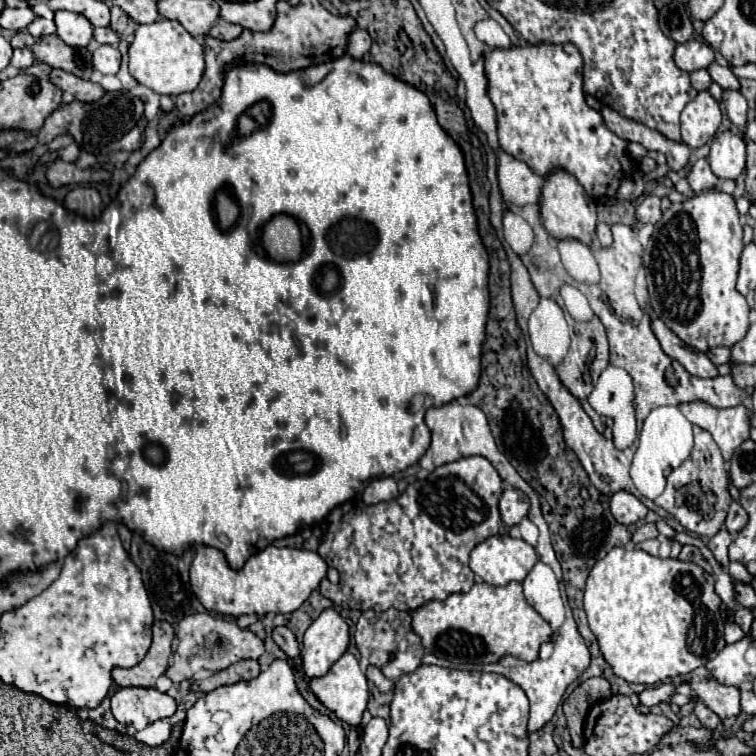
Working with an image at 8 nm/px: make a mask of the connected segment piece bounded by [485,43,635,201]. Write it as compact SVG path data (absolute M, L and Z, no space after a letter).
M525 43L525 45L511 45L507 49L493 49L485 53L487 93L497 111L497 133L499 133L501 149L513 155L515 159L527 163L541 177L545 177L557 167L563 167L577 177L577 181L585 187L591 199L611 201L615 199L615 191L619 187L621 177L631 175L635 163L625 153L627 143L617 135L613 135L605 127L601 113L591 109L585 103L581 75L583 75L583 59L577 47L573 47L573 43L563 43L563 45Z

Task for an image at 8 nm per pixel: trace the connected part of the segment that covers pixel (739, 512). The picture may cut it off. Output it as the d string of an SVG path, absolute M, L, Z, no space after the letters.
M733 501L733 503L729 505L729 511L727 511L725 527L729 529L729 533L731 533L731 535L735 535L737 531L741 531L741 527L745 527L747 519L749 519L749 517L747 517L745 509L743 509L737 501Z

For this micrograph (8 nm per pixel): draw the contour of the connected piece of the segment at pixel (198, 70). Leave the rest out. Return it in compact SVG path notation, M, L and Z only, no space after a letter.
M157 19L149 25L137 25L135 41L129 45L129 73L141 85L159 95L181 95L199 85L203 71L203 47L179 21Z

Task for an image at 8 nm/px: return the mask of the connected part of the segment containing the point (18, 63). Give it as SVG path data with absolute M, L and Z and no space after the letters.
M21 47L21 49L13 51L13 57L11 57L11 65L13 67L27 69L27 67L33 65L33 61L35 61L35 57L33 57L33 51L29 47Z

